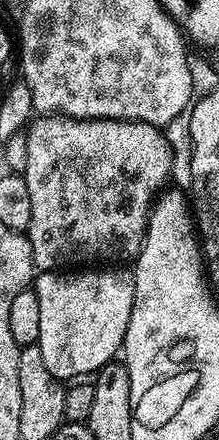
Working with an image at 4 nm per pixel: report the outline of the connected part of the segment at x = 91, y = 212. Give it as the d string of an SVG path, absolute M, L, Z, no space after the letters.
M59 113L39 116L26 127L29 160L22 174L29 188L30 215L26 236L31 245L35 269L39 272L55 272L67 268L70 262L75 264L115 264L118 258L134 260L143 247L143 237L147 235L147 219L151 216L157 195L168 185L167 177L171 174L171 146L162 129L149 122L124 121L122 118L73 118Z

